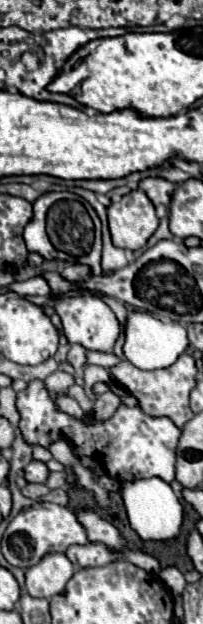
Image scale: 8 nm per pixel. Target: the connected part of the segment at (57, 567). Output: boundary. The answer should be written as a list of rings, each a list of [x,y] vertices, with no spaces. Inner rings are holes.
[[[47,554],[37,566],[25,570],[25,588],[33,598],[51,598],[63,594],[67,580],[75,574],[71,560],[65,554]]]

